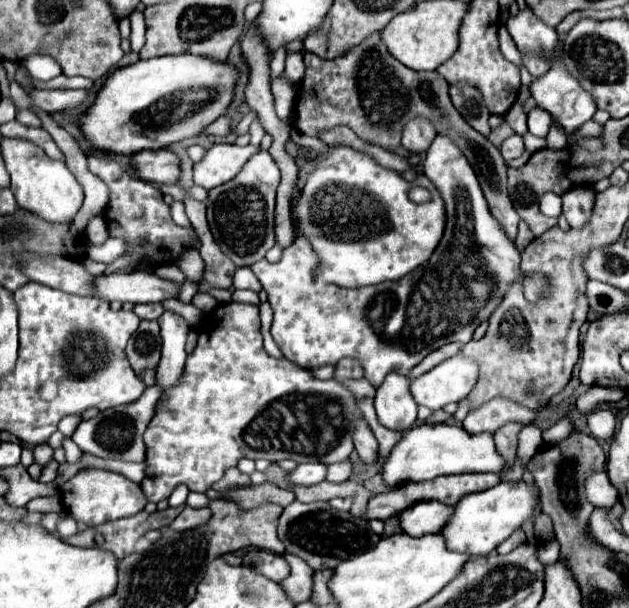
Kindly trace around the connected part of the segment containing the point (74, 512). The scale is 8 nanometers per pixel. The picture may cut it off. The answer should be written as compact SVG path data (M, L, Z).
M95 467L81 469L75 477L71 477L61 489L61 499L63 499L63 507L71 513L71 517L87 525L101 525L107 521L117 521L121 517L131 517L139 513L147 503L137 483L129 481L121 473L95 469Z

